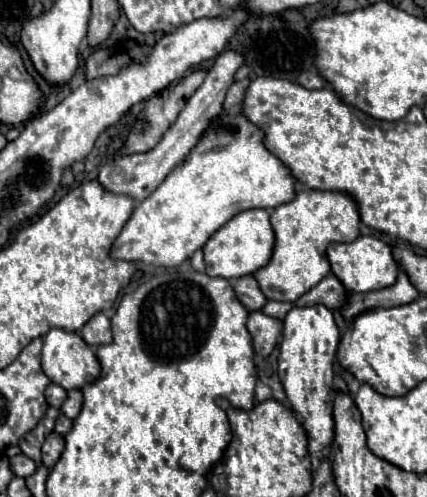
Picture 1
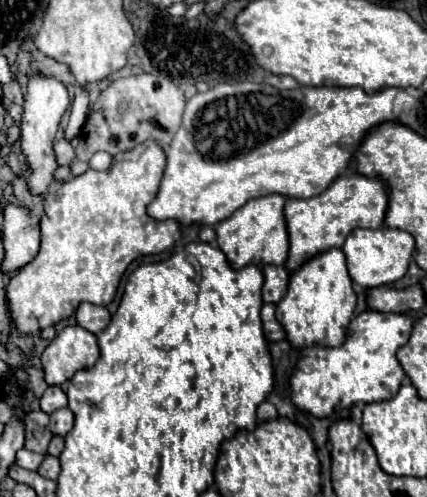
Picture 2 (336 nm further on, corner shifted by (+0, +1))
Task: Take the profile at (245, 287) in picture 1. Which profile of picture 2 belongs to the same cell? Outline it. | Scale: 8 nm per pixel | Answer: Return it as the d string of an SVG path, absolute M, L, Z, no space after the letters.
M262 266L264 274L264 286L262 286L262 298L266 304L278 304L284 298L284 292L288 292L290 274L284 266Z

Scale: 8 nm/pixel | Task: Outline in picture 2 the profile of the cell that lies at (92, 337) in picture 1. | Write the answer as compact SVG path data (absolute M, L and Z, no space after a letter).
M84 302L76 310L76 322L78 322L78 326L82 326L88 332L98 336L110 324L110 312L104 306L94 306L94 304Z

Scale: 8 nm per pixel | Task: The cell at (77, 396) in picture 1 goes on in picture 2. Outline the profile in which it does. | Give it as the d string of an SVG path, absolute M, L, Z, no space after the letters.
M60 408L50 414L50 428L58 436L66 436L72 430L74 424L74 414L70 408Z

